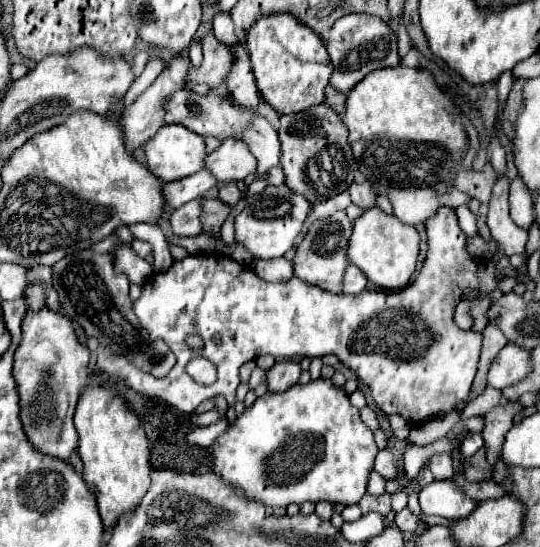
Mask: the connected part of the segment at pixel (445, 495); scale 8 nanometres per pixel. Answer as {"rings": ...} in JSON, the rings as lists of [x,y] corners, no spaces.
{"rings":[[[452,479],[432,481],[418,493],[418,499],[422,513],[438,515],[448,521],[466,517],[466,513],[470,513],[476,505],[476,501],[472,501],[462,489],[458,489]]]}

